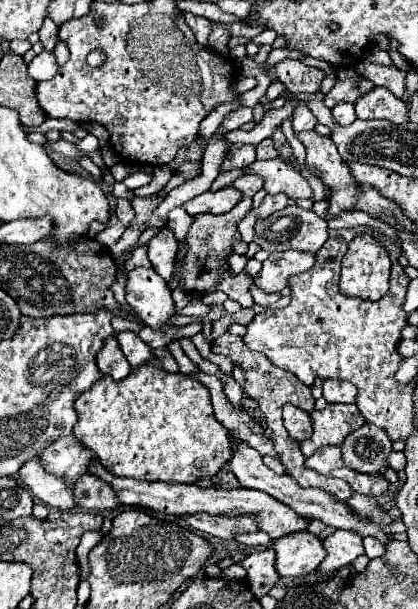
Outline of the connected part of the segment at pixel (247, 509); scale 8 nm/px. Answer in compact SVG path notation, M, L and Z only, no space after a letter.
M96 461L90 463L88 473L96 475L96 477L100 477L104 481L108 481L112 485L112 489L116 491L118 501L122 505L148 507L152 511L168 513L168 515L190 515L190 513L202 513L202 511L204 513L210 513L210 515L230 515L230 517L236 517L236 515L254 515L256 521L258 521L258 525L260 525L260 531L268 533L270 539L274 539L274 541L278 537L284 537L284 535L290 535L290 533L296 533L296 531L306 531L306 527L308 527L308 523L304 521L304 517L300 517L298 513L294 513L292 509L288 509L288 505L282 505L274 497L268 497L268 493L260 493L260 491L254 491L254 489L238 487L238 489L224 491L224 489L216 489L216 487L200 489L198 485L164 485L164 483L152 483L152 485L148 485L146 481L120 479L116 475L108 473Z

